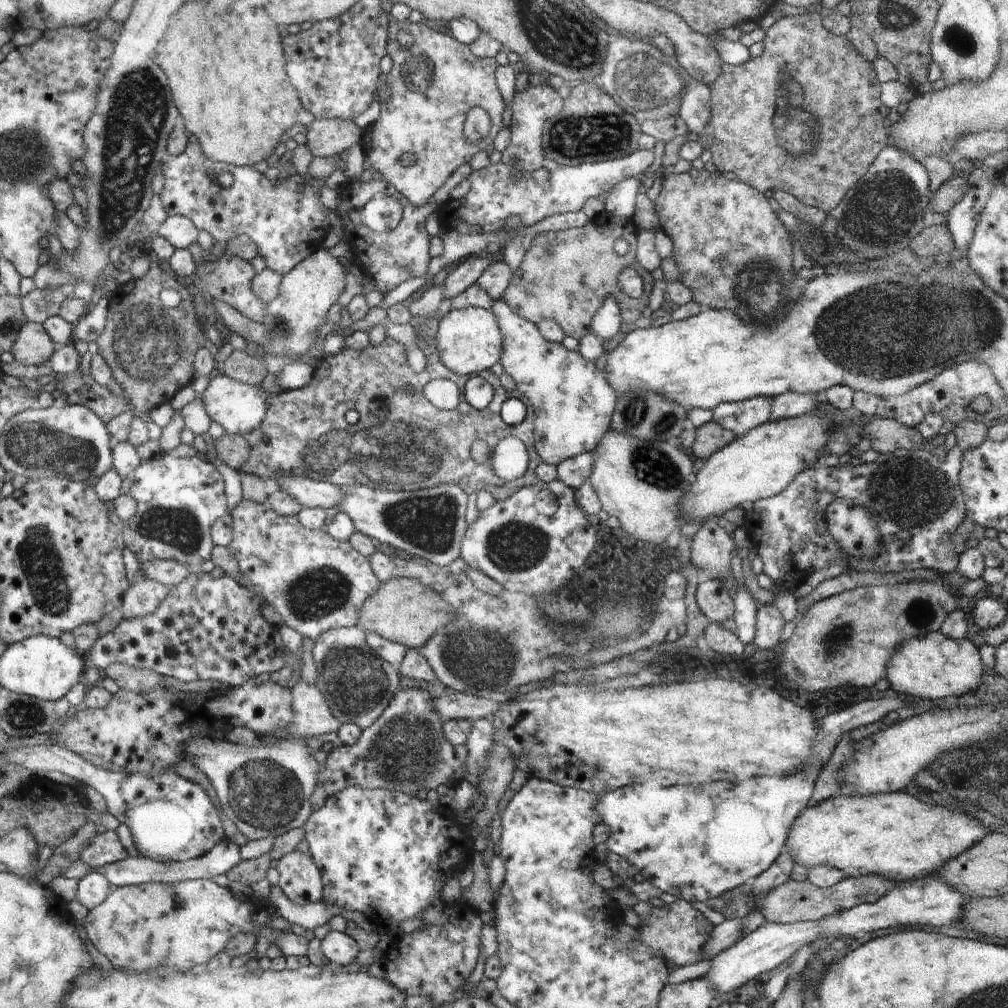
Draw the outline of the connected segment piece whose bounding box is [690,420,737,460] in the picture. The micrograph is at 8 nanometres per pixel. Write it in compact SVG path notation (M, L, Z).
M714 420L700 425L696 428L695 433L695 441L690 451L696 459L702 458L702 460L704 458L708 460L710 455L717 453L737 438L730 429L725 429Z

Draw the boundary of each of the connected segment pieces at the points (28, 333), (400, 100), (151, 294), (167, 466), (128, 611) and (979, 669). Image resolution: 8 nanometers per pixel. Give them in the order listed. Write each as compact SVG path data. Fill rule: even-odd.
M26 321L21 328L20 334L10 352L14 360L18 360L24 365L34 364L40 366L44 364L50 356L53 356L54 340L45 331L44 324Z
M409 20L390 23L389 56L393 60L392 69L387 74L386 84L392 91L390 99L381 104L381 113L369 128L362 130L360 146L365 156L370 158L371 168L380 172L385 180L390 183L400 194L406 196L414 206L424 206L428 199L446 182L446 179L461 167L469 163L471 158L479 152L486 152L488 146L493 145L493 140L502 130L502 112L506 110L505 102L500 96L500 86L494 72L497 72L495 58L476 58L469 45L462 44L454 37L446 35L442 30L434 30L424 22L413 23ZM406 31L412 34L414 42L403 49L397 41L397 34ZM470 108L483 108L491 118L491 129L486 138L478 144L468 142L463 133L463 122ZM412 152L416 155L413 166L402 165L402 154Z
M152 257L150 268L142 278L133 278L126 284L119 284L109 298L104 330L95 340L99 355L111 368L114 380L121 386L135 412L154 408L162 402L170 402L170 398L174 398L178 388L186 386L192 380L194 354L204 346L206 340L204 334L200 332L194 302L192 302L194 291L188 294L188 290L170 274L166 274L166 270L164 264Z
M164 452L142 461L131 472L129 495L137 502L137 511L125 522L126 548L136 554L140 564L170 559L194 568L210 561L212 524L226 514L224 480L212 463L196 457L178 457Z
M138 578L131 583L125 594L125 603L120 609L124 619L132 619L153 614L157 608L164 604L169 596L166 585L146 578Z
M932 631L926 636L910 638L900 644L891 654L886 678L889 688L898 694L944 700L950 696L964 698L967 692L972 692L982 682L984 672L988 670L982 662L979 648L967 636L953 639L944 636L940 631Z

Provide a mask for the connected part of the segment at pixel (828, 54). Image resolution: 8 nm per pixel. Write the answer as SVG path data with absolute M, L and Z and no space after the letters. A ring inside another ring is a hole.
M819 10L780 17L780 20L765 30L763 43L764 50L760 56L750 57L745 63L739 65L723 63L716 82L709 84L709 88L712 90L712 118L709 120L708 127L704 127L701 132L699 143L711 152L711 162L718 167L718 171L734 172L740 181L758 188L762 192L781 190L790 193L801 203L822 209L827 215L842 202L846 192L856 187L857 183L864 178L869 172L870 166L877 160L877 156L881 154L882 148L888 147L888 142L891 141L884 128L884 122L882 122L883 114L880 114L880 82L878 82L879 78L876 78L877 72L874 72L871 62L866 62L862 58L861 53L857 51L847 36L830 32L825 27L824 18L820 16ZM814 118L820 120L818 122L820 128L814 128Z

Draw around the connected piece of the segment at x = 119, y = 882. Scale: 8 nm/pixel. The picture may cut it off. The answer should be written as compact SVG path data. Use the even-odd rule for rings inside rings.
M224 838L212 851L202 854L202 856L182 861L182 862L170 862L163 863L162 861L152 860L146 857L126 857L123 861L115 862L112 864L107 864L102 868L90 869L87 864L80 860L72 863L61 876L67 879L81 879L86 873L92 870L96 870L102 873L112 885L115 887L125 887L125 886L136 886L146 883L168 883L168 882L182 882L194 879L206 879L212 880L214 876L220 876L220 874L225 874L231 868L234 868L240 861L240 846L234 844L228 838Z

